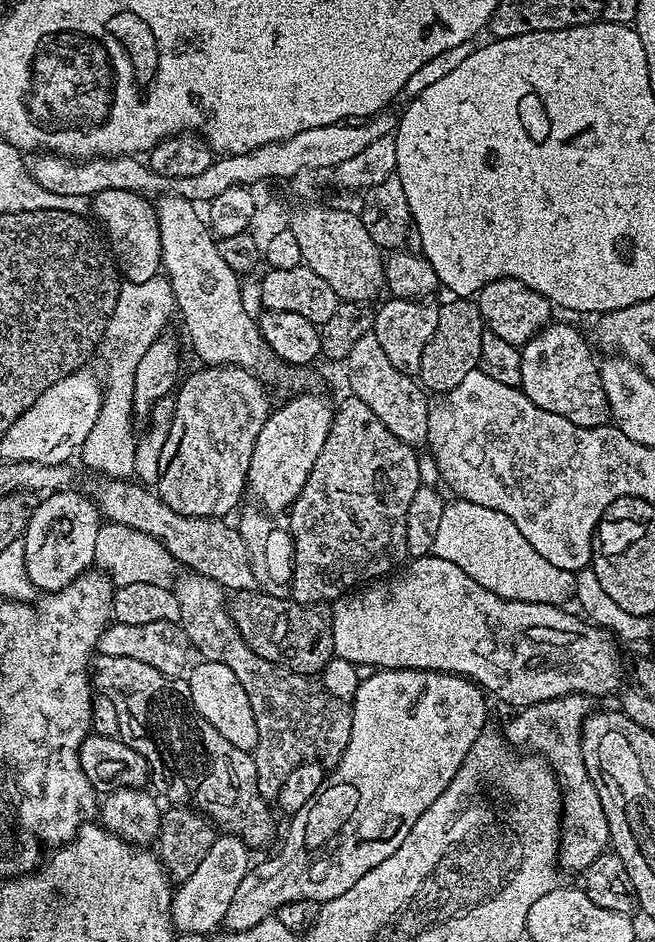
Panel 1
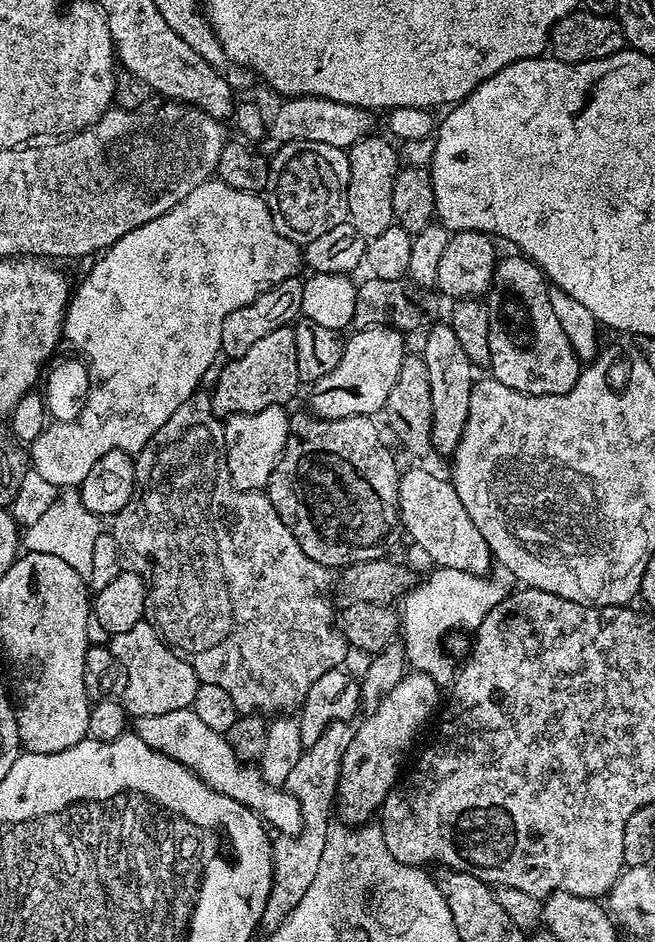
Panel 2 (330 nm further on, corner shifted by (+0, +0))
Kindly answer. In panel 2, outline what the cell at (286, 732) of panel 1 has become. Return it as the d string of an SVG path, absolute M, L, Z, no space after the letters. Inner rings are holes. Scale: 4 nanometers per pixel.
M198 390L167 419L164 425L146 442L146 446L135 457L136 490L130 502L121 512L116 513L111 521L110 533L116 539L116 550L123 567L127 571L138 574L150 589L150 612L161 636L175 648L196 672L201 684L217 684L230 694L237 713L240 714L288 714L299 709L305 698L310 694L310 686L322 678L322 674L339 669L344 663L350 645L334 623L334 612L328 600L320 596L316 588L324 588L328 584L329 569L323 568L318 562L306 558L302 554L302 546L290 534L290 530L282 522L278 510L270 502L263 491L244 492L235 488L230 478L228 457L224 447L224 429L222 420L212 410L212 399L209 393Z

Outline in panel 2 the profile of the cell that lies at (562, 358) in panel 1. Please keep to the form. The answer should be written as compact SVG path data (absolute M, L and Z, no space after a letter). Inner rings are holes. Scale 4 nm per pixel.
M515 255L508 256L505 260L503 257L497 263L492 287L486 296L490 314L491 379L502 382L502 386L510 386L510 390L518 390L531 396L566 394L578 382L582 362L570 346L570 338L566 338L566 330L562 330L562 322L558 322L554 306L550 306L552 292L543 270L527 256Z

